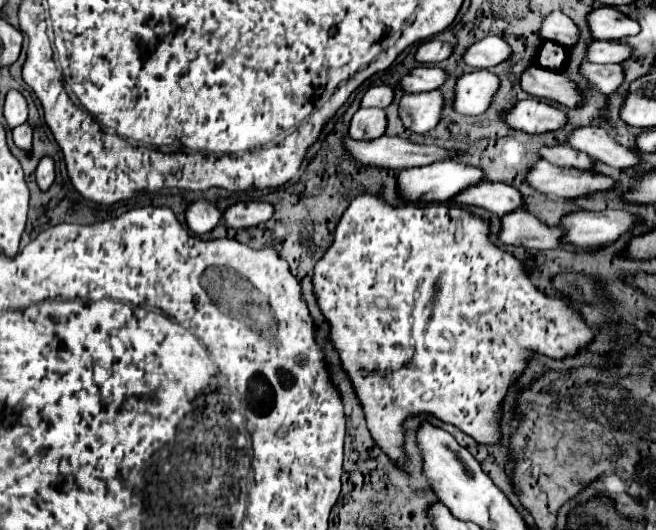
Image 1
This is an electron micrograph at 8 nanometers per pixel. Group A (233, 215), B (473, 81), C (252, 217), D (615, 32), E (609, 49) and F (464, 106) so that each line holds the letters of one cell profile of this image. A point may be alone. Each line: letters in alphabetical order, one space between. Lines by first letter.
A C
B F
D
E

